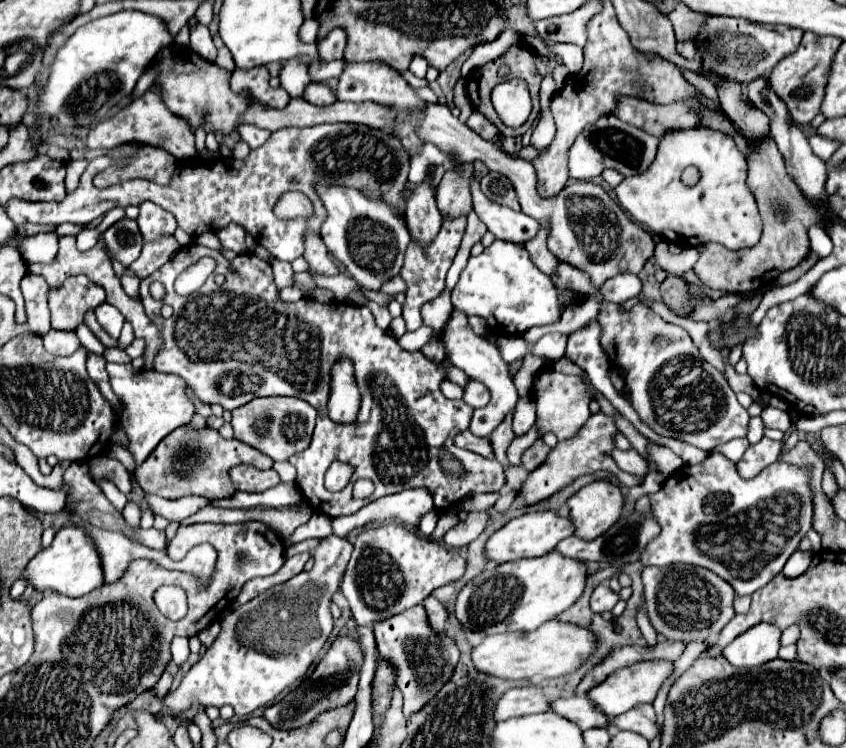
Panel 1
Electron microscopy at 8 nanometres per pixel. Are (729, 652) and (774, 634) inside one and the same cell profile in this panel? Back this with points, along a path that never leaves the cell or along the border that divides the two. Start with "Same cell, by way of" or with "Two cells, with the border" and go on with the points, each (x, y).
Same cell, by way of (751, 644)

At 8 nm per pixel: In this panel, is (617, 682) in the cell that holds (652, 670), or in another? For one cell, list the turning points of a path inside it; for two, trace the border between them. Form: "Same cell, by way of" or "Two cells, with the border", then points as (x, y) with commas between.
Same cell, by way of (618, 683)

